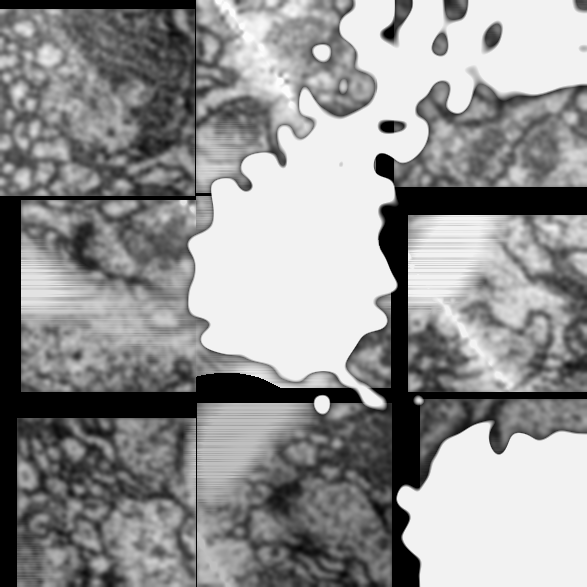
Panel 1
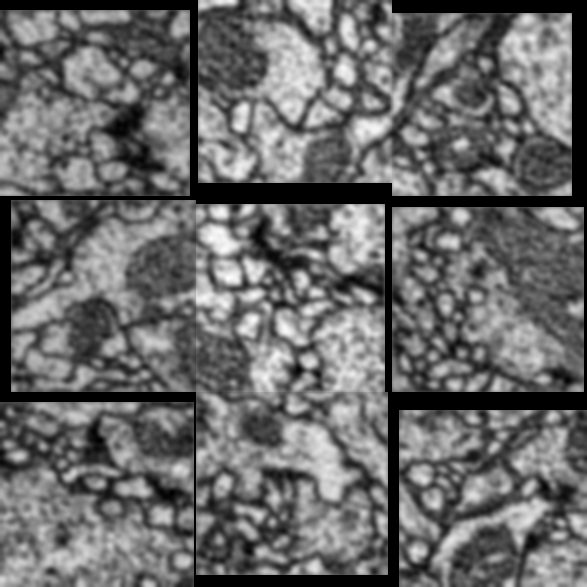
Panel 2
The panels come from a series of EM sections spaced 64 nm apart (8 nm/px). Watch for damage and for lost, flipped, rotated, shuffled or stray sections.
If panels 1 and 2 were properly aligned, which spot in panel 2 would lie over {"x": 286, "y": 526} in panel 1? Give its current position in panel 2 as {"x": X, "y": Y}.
{"x": 124, "y": 147}

